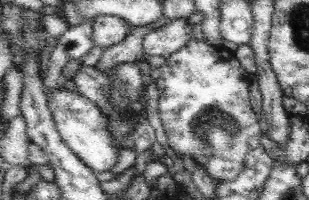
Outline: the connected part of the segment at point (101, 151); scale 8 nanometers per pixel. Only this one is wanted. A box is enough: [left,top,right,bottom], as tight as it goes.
[47,86,119,171]

